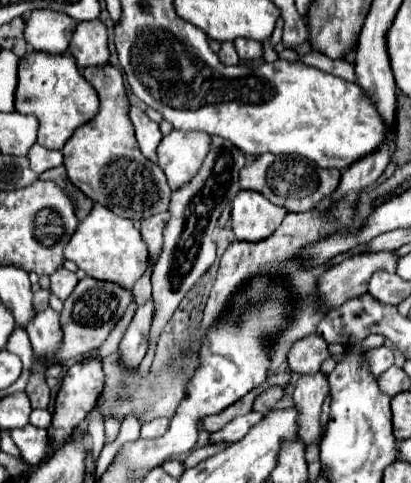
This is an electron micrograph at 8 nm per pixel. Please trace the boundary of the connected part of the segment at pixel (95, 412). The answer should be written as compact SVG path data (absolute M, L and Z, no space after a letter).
M95 406L87 415L85 421L88 423L88 431L93 443L92 456L94 461L97 461L104 447L105 439L104 421L99 407Z

